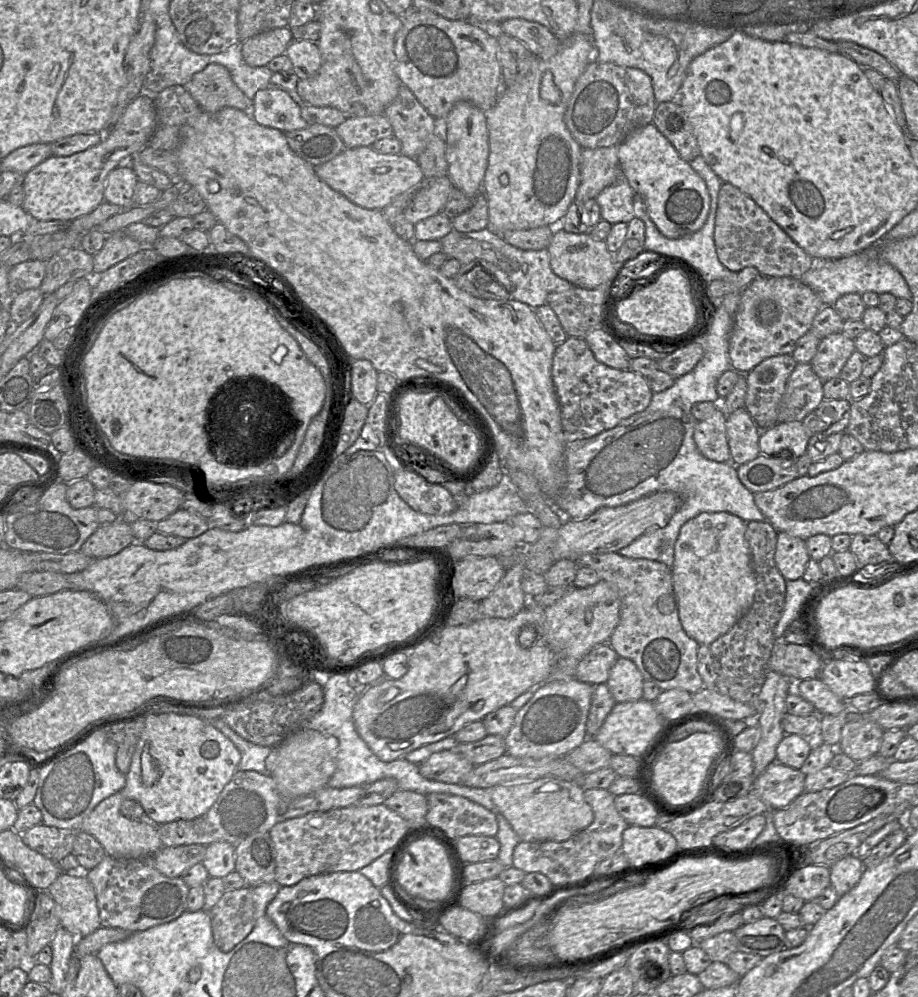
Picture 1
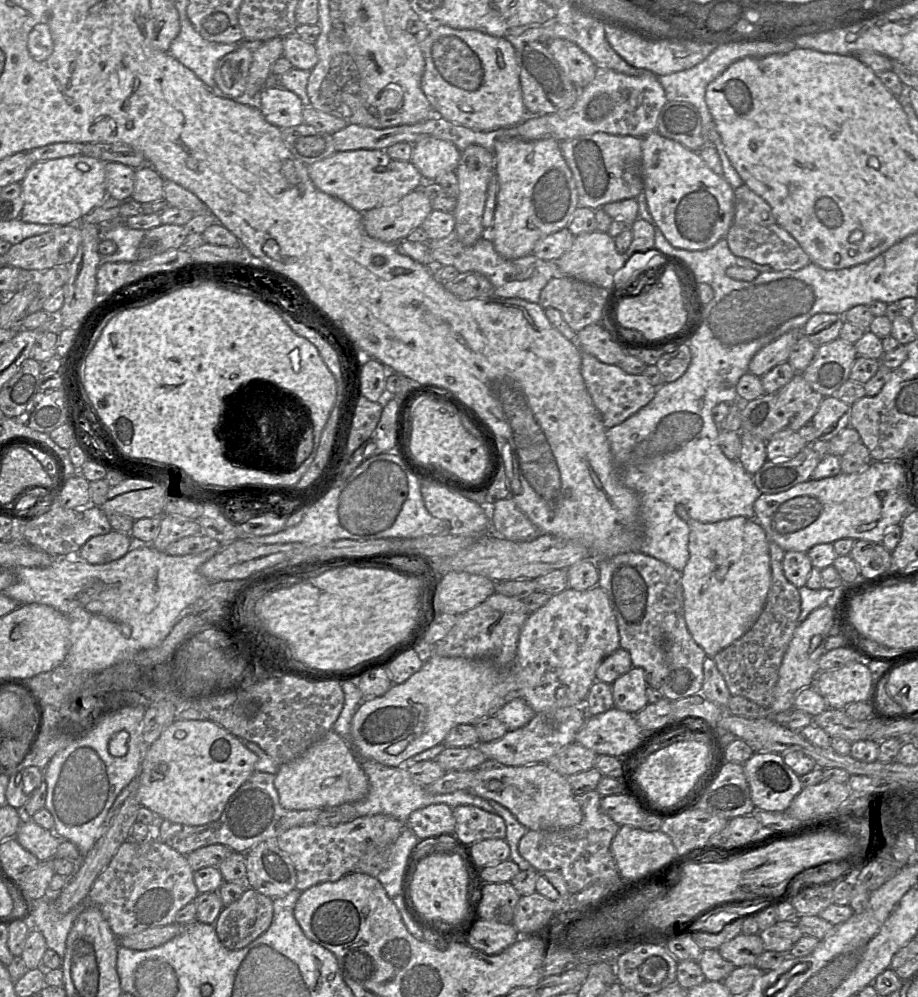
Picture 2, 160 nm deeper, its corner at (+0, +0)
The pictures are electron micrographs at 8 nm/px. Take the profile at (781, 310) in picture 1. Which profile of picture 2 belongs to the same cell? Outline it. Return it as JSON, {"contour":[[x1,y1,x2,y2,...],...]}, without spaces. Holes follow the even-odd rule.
{"contour":[[792,329,773,342,762,347,751,359,748,370,761,377,773,367,788,361,790,352,802,336,802,329]]}

